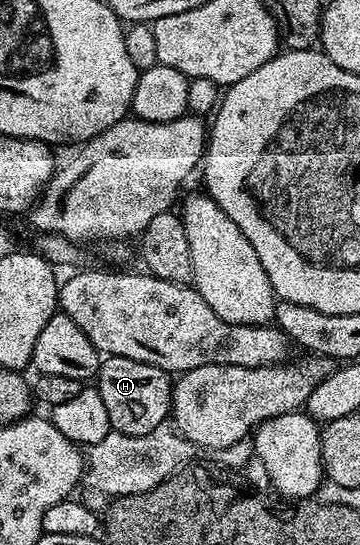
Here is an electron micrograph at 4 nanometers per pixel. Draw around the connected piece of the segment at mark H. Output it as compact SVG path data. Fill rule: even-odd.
M106 356L102 360L95 378L95 388L99 391L99 395L103 395L103 403L107 407L110 430L133 438L147 436L149 432L155 431L157 427L170 420L174 384L174 378L165 370L155 367L151 363L139 363L139 359L127 359L126 357Z

